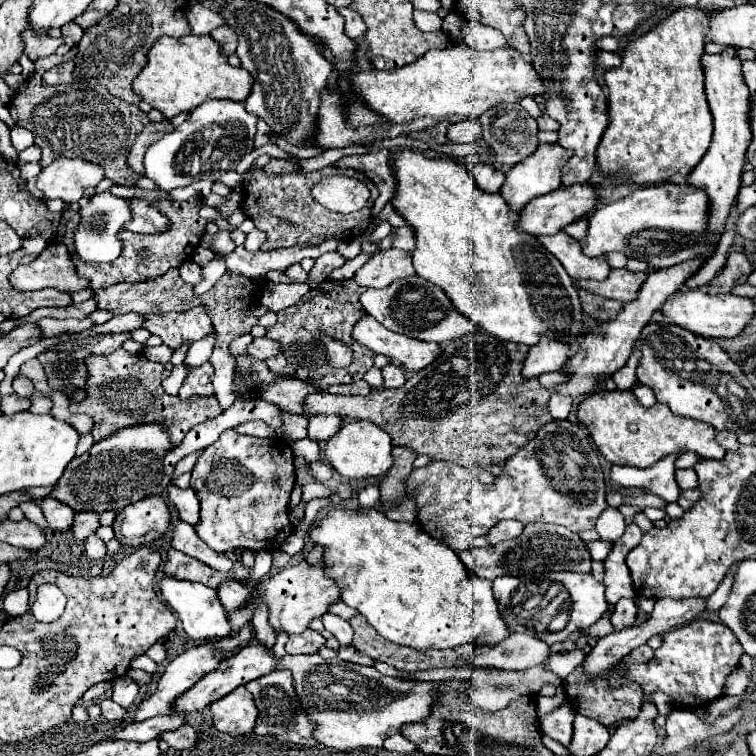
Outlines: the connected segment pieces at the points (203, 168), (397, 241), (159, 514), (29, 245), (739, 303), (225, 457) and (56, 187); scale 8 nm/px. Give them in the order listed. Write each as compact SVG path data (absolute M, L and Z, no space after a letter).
M206 101L196 107L180 127L148 147L144 155L144 175L154 179L164 191L186 187L200 179L216 181L226 171L236 169L238 161L254 149L252 137L256 133L256 121L258 117L246 113L244 101Z
M404 225L400 227L396 233L394 233L394 243L392 247L396 249L404 249L408 253L414 251L414 229L410 225Z
M146 497L146 501L136 501L126 509L116 511L114 539L122 545L138 547L150 543L168 529L170 511L162 497Z
M42 237L24 239L24 243L22 243L22 251L24 251L24 253L36 253L36 255L38 255L46 245L48 245L48 243L46 243Z
M692 289L692 291L670 295L662 303L660 313L666 319L670 319L672 323L676 323L678 327L684 327L700 337L712 337L712 339L714 337L736 337L750 323L752 315L754 315L754 303L752 303L752 299L736 297L732 293L710 295L704 289Z
M234 429L224 431L216 443L208 445L202 451L192 469L192 489L200 499L200 521L194 529L198 537L218 553L230 553L234 549L274 551L292 533L292 525L286 513L292 485L294 485L294 455L284 439L280 437L258 439L250 435L240 435Z
M56 159L36 179L46 199L62 199L76 203L88 187L96 187L104 179L104 169L84 159Z

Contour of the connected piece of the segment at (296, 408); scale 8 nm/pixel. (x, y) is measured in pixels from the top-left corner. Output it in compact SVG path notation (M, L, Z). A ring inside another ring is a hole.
M278 377L278 381L274 381L274 385L266 385L266 389L262 389L260 397L290 413L302 415L302 401L308 393L314 393L314 391L318 391L318 389L314 389L312 385L308 385L304 381Z

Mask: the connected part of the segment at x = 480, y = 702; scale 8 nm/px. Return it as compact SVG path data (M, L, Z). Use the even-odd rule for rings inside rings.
M542 665L524 671L502 671L502 669L472 669L470 671L470 701L486 711L500 711L520 695L534 695L544 683L560 685L560 679L546 671Z

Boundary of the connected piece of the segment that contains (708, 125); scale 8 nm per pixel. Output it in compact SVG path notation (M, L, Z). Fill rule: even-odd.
M680 7L654 25L646 35L640 35L626 43L622 49L622 65L612 67L604 73L608 87L608 117L610 123L600 139L596 159L604 173L616 173L624 167L628 181L634 183L656 183L682 173L688 175L696 163L704 157L712 137L712 113L704 95L704 31L708 29L708 15L698 7Z

